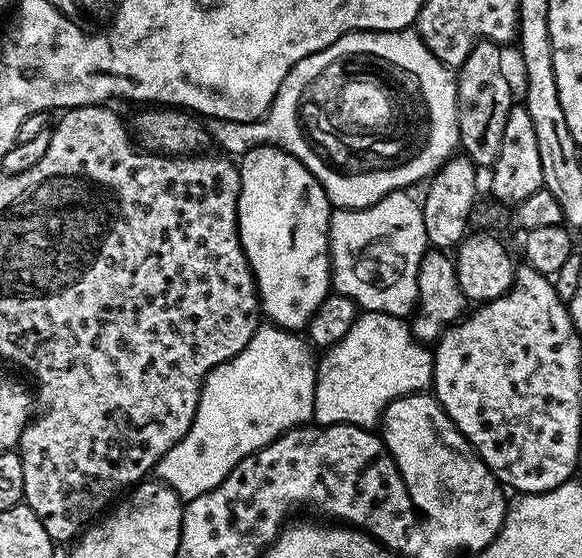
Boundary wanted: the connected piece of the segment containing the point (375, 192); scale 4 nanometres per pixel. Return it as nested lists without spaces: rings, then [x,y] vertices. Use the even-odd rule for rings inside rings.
[[[415,30],[405,31],[351,31],[348,35],[343,35],[333,45],[297,61],[293,69],[281,81],[277,89],[277,97],[271,102],[271,108],[262,119],[257,119],[253,123],[236,123],[234,125],[225,119],[207,119],[205,126],[212,144],[215,143],[228,156],[241,157],[246,151],[253,150],[254,147],[270,145],[281,147],[292,155],[294,159],[299,159],[315,175],[315,179],[325,189],[327,202],[332,208],[362,208],[374,205],[381,201],[387,194],[394,191],[411,189],[414,183],[422,184],[430,180],[431,176],[452,158],[453,152],[459,147],[459,126],[457,125],[457,89],[455,88],[455,75],[452,68],[445,66],[421,41],[421,37]],[[343,51],[375,51],[375,55],[387,55],[387,59],[395,59],[395,63],[403,63],[403,67],[411,67],[419,79],[423,79],[423,91],[427,91],[427,103],[431,103],[431,143],[427,143],[427,151],[415,159],[415,163],[407,163],[407,167],[399,167],[399,171],[383,171],[383,175],[359,175],[359,179],[343,179],[343,175],[335,175],[335,171],[327,171],[311,151],[307,151],[307,143],[299,139],[299,127],[295,127],[295,99],[299,99],[299,91],[303,91],[303,83],[323,67],[323,63],[331,63],[335,55],[343,55]]]

